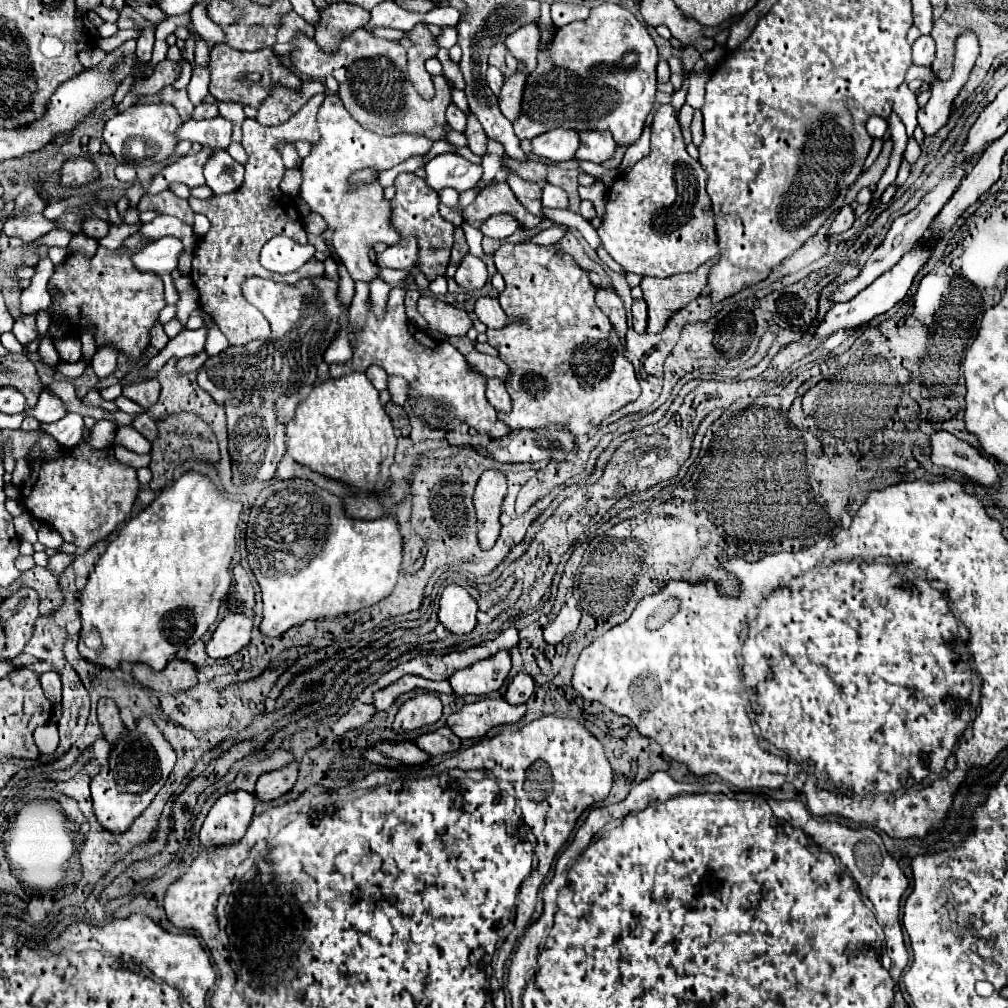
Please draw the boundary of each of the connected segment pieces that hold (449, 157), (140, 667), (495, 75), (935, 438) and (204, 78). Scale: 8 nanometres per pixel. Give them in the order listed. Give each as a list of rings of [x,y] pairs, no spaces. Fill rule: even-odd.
[[[439,154],[425,166],[425,184],[437,192],[443,188],[455,188],[459,192],[471,190],[481,180],[483,168],[479,164],[471,164],[469,160],[457,154]]]
[[[177,658],[169,660],[165,670],[161,672],[155,672],[147,664],[133,664],[133,678],[161,692],[183,692],[197,684],[195,666],[191,666],[189,662],[177,660]]]
[[[489,66],[486,72],[486,80],[489,88],[493,90],[493,94],[499,94],[501,84],[503,84],[503,74],[501,74],[501,70],[495,68],[495,66]]]
[[[937,432],[931,436],[931,460],[937,466],[959,470],[963,476],[979,482],[985,488],[999,490],[999,474],[985,456],[971,444],[955,438],[949,432]]]
[[[209,64],[207,66],[195,66],[193,68],[187,92],[189,92],[189,100],[199,106],[207,96],[209,96],[209,82],[211,72],[209,72]]]

